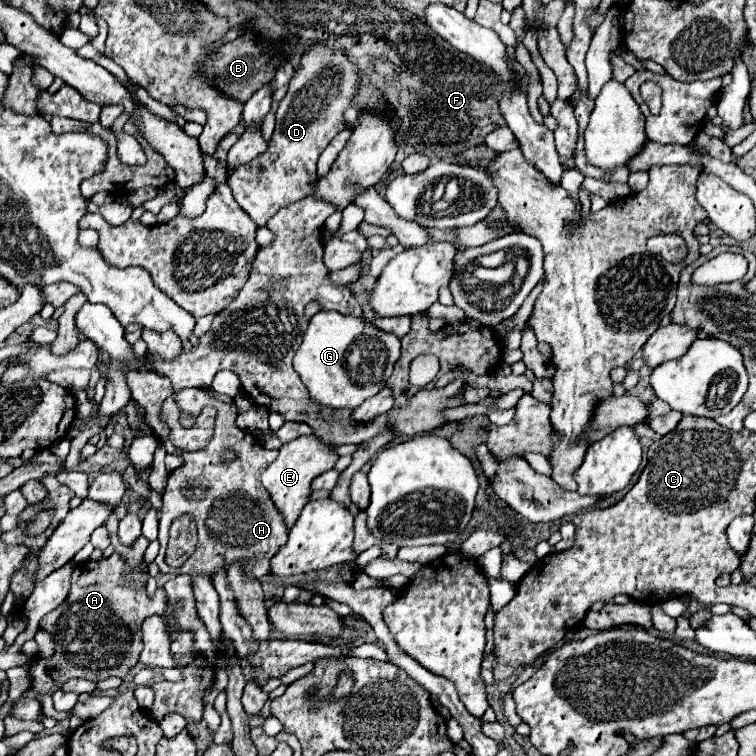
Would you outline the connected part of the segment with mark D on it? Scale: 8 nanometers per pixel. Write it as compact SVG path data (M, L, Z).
M326 42L308 44L308 52L300 58L300 68L294 70L288 92L276 110L276 130L268 150L250 164L236 168L228 178L234 200L258 226L266 226L280 208L300 202L314 190L316 160L330 140L346 128L344 112L352 106L358 82L360 68L342 48L332 48Z

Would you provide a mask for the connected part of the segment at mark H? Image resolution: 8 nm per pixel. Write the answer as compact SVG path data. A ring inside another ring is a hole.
M148 372L125 373L126 382L132 390L132 398L138 400L146 408L146 420L148 426L154 430L154 434L162 432L162 444L168 454L176 454L184 460L184 464L170 472L168 486L162 496L162 518L160 518L160 554L156 556L156 564L162 572L168 574L190 574L190 576L208 576L212 580L212 572L216 568L228 568L240 560L244 564L244 574L262 578L270 574L270 558L276 554L276 550L286 542L288 526L284 524L284 516L280 516L280 510L276 504L272 504L272 498L268 496L268 490L260 484L262 472L276 460L278 450L266 450L252 434L240 430L236 426L238 408L234 404L220 402L208 394L204 394L206 404L212 404L218 410L214 436L210 444L200 452L180 452L172 446L168 440L168 426L158 422L158 412L164 402L164 398L174 396L170 380L166 376L148 374ZM224 452L234 452L236 458L230 462L224 462L220 456ZM180 514L190 514L196 520L198 526L198 546L194 556L188 558L188 562L182 568L174 568L166 564L166 548L168 548L168 526L174 518Z

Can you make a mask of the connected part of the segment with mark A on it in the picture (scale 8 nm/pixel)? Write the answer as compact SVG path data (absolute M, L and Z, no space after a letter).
M116 552L100 562L90 560L74 568L68 598L40 622L54 636L56 652L44 660L44 670L30 670L30 688L36 694L54 694L68 678L76 678L78 674L92 674L92 682L112 676L126 678L138 664L144 648L140 626L144 618L164 612L166 596L158 592L154 598L148 598L144 590L122 588L116 578L122 570L124 564Z

